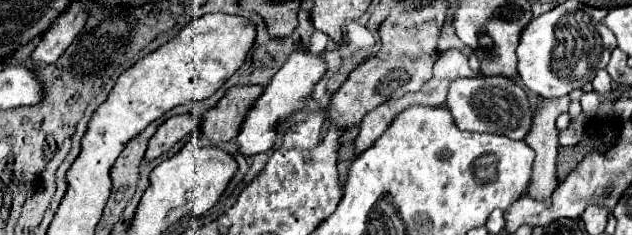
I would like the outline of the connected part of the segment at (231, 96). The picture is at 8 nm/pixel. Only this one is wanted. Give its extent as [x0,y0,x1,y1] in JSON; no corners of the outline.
[203,84,263,140]

